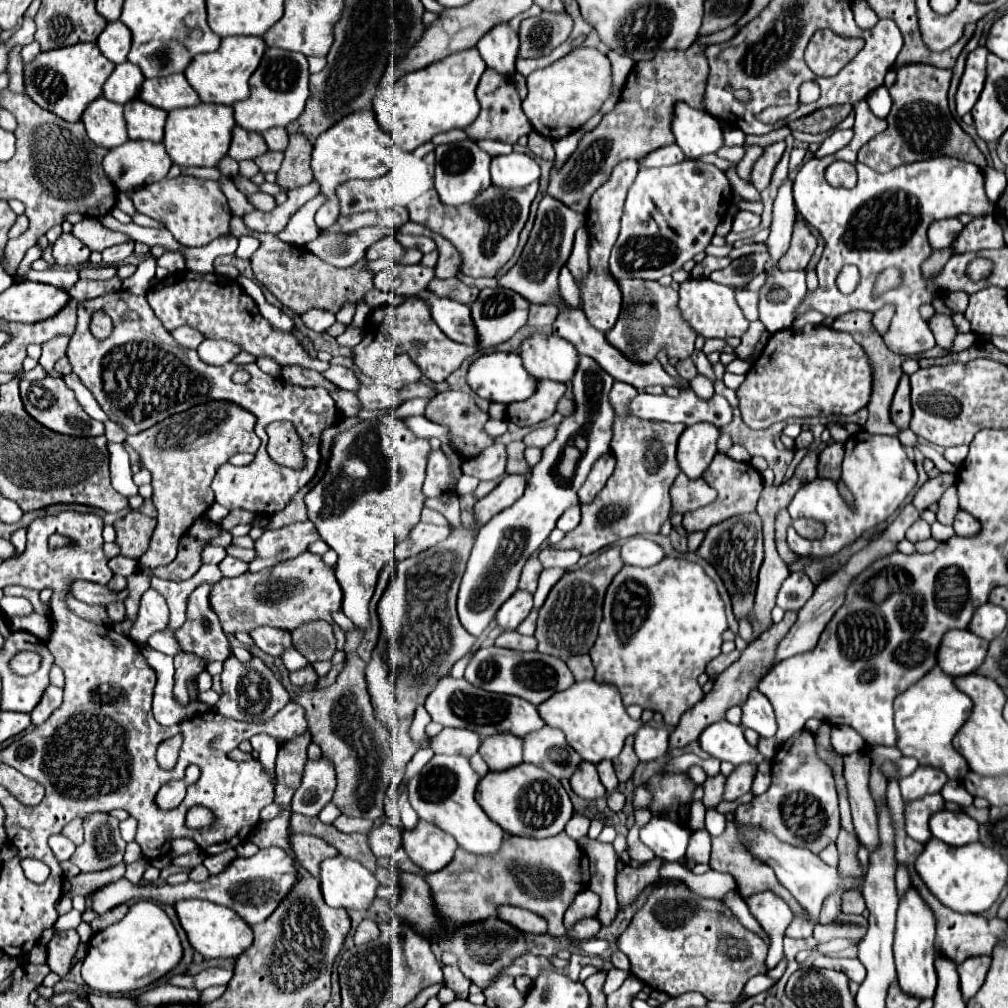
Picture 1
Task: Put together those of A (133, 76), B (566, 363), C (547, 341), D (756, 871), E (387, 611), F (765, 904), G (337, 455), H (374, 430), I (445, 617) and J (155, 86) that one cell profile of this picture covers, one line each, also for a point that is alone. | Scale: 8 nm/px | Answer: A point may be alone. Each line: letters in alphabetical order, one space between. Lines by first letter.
A
B C
D
E I
F
G H
J

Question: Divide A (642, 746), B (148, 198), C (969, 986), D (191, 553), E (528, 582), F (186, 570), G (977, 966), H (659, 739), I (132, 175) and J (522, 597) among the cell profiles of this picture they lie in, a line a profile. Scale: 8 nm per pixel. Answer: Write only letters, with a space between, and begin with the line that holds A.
A H
B
C G
D F
E
I
J

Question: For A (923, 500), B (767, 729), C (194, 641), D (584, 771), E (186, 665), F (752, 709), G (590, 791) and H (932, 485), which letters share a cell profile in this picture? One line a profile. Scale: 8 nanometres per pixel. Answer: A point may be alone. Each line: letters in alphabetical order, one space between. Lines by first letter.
A H
B F
C
D G
E

